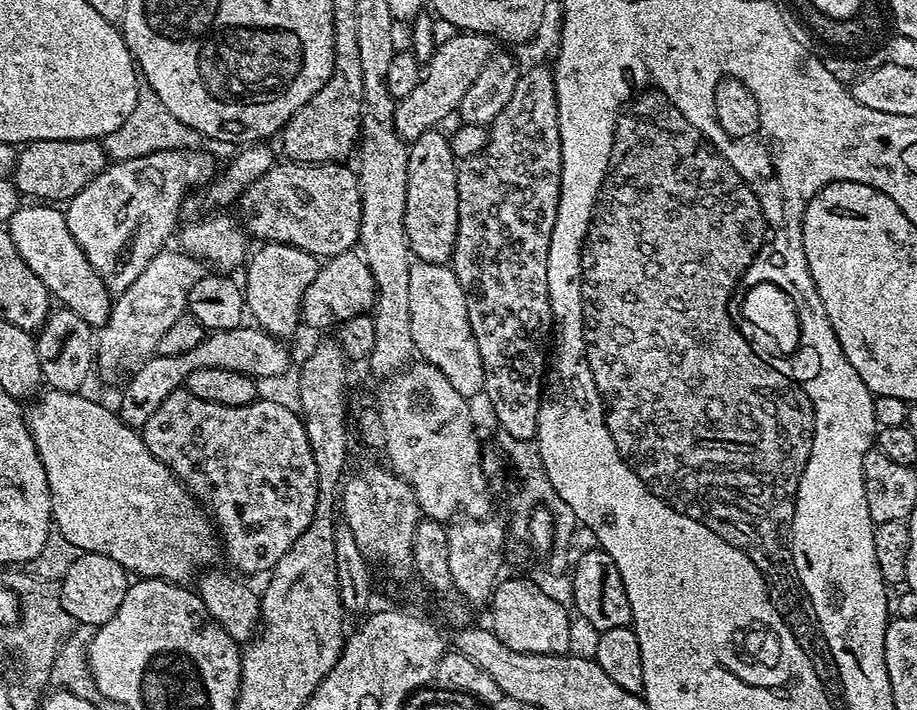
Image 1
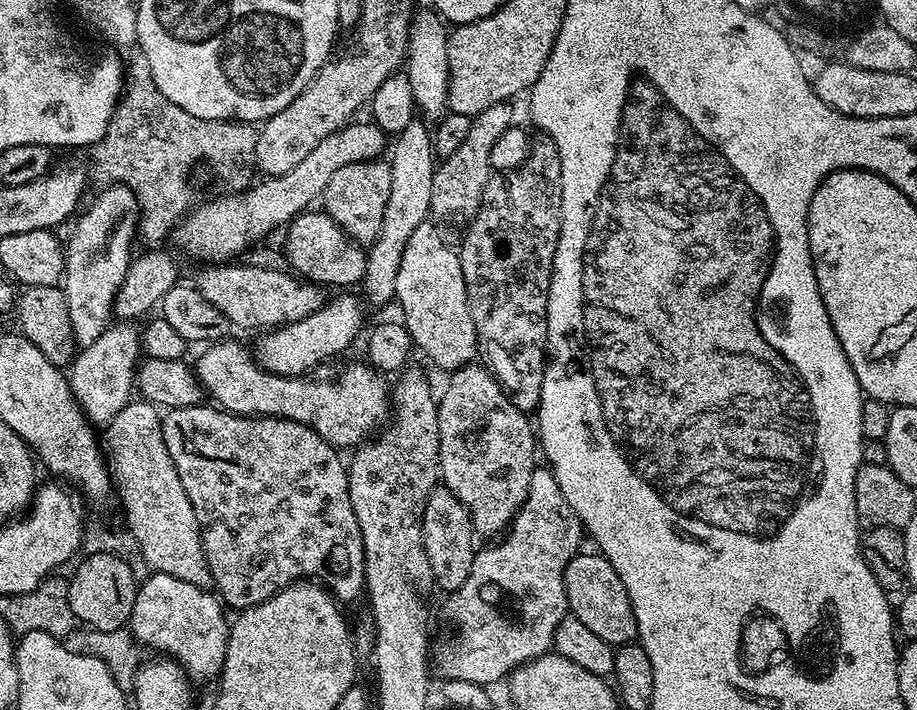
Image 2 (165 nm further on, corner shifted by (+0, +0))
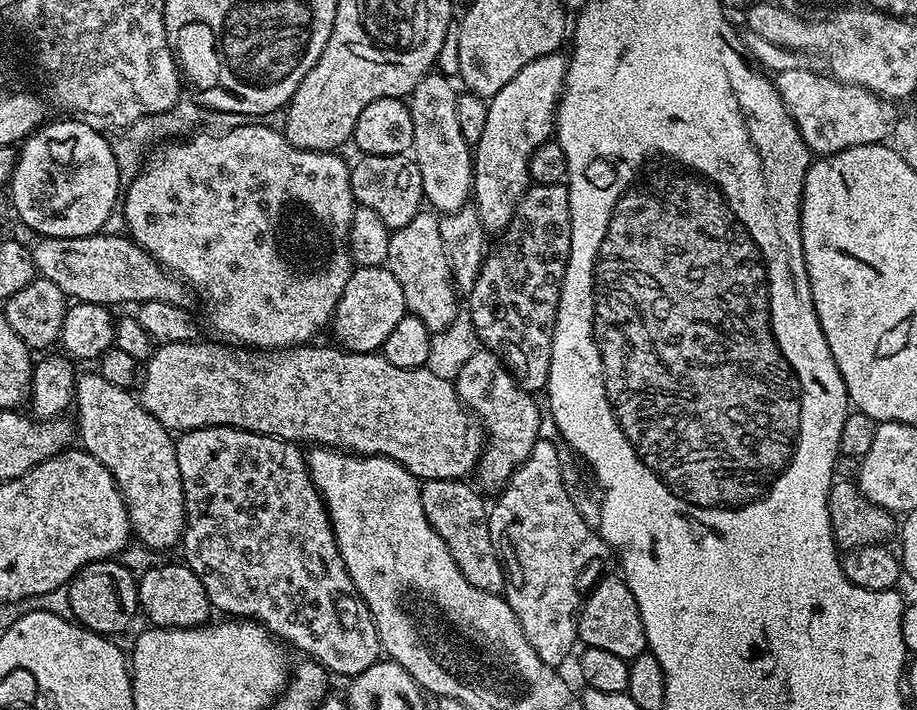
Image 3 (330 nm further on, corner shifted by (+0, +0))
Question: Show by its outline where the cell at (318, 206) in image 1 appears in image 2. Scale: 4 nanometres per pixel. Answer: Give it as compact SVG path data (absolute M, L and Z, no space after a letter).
M377 158L366 162L354 162L354 166L342 166L330 177L322 197L323 211L334 220L352 240L361 246L372 243L382 230L382 218L389 201L391 166Z

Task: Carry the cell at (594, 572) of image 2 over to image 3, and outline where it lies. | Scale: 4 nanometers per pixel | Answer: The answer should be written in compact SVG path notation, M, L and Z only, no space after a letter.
M619 575L598 581L596 589L583 597L576 617L576 634L581 645L610 650L610 654L618 654L618 658L626 661L642 654L648 647L638 602L634 602L634 594L630 594L628 584Z

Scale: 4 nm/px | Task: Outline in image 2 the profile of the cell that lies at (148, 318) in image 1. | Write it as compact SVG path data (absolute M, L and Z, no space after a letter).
M132 322L113 323L98 342L77 351L66 375L84 415L96 426L107 425L134 396L136 366L142 359L141 329Z

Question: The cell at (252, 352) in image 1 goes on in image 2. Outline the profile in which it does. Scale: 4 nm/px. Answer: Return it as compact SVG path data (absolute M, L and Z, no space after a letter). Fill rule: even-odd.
M340 294L337 300L329 299L310 318L290 322L279 328L265 331L256 340L254 355L257 364L279 376L303 376L316 370L323 360L344 352L356 340L364 324L365 305L355 300L352 294ZM364 307L364 308L363 308Z

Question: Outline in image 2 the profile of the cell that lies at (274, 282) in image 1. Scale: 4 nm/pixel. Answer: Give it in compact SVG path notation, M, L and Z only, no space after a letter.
M305 210L296 216L286 226L284 236L284 256L288 259L287 267L291 269L297 277L303 278L313 284L327 286L329 289L348 290L351 284L359 285L366 274L366 252L361 245L345 234L340 227L323 210Z

